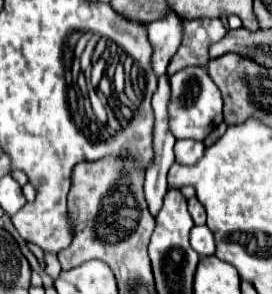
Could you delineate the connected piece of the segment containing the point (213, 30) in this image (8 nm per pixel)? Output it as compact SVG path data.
M218 18L182 20L182 26L182 44L168 64L168 74L174 74L186 66L206 66L210 60L210 46L228 32Z

